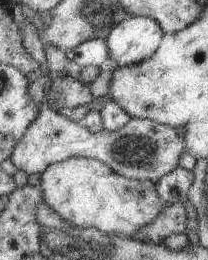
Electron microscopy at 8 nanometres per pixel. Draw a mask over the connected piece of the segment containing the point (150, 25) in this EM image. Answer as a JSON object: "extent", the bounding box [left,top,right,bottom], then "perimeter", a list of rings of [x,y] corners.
{"extent":[107,16,162,66],"perimeter":[[[125,16],[120,25],[113,28],[113,32],[107,38],[109,47],[109,56],[118,62],[118,66],[127,66],[143,62],[147,58],[151,58],[153,53],[160,46],[160,38],[162,32],[157,22],[153,22],[152,18],[144,16]]]}

